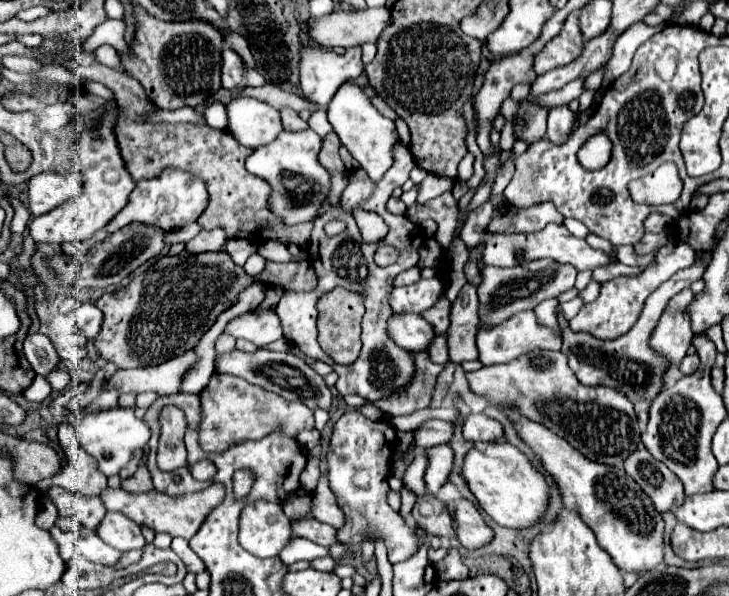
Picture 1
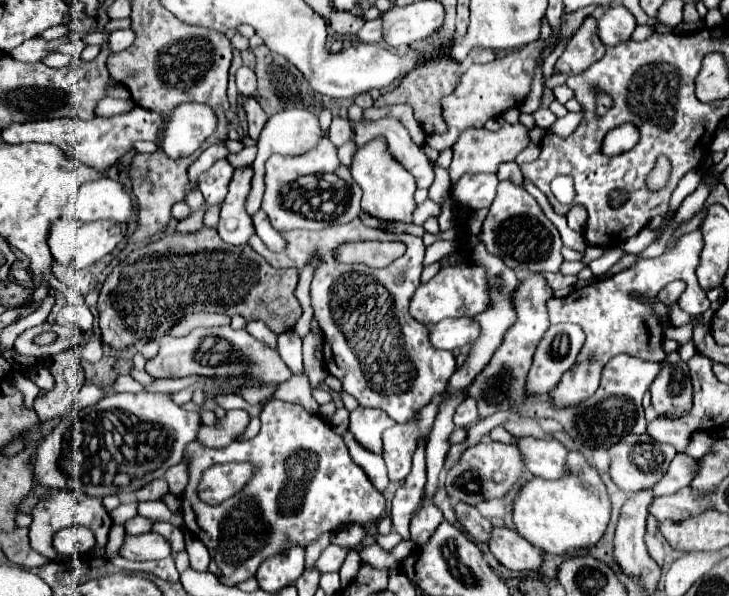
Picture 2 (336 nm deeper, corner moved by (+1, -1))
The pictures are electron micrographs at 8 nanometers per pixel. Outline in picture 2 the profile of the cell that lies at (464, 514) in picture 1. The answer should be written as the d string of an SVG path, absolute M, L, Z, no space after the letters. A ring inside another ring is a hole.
M493 528L487 544L491 554L509 570L537 570L541 564L541 552L515 530Z

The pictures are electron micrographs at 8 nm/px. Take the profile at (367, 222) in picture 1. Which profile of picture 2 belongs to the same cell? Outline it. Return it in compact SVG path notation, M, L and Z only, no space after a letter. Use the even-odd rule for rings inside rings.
M334 117L329 127L329 138L338 148L351 140L352 129L347 119Z

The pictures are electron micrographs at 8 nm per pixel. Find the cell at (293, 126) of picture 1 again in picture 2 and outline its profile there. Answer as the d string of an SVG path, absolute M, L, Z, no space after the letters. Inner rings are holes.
M243 66L237 70L237 88L241 94L247 94L251 98L259 98L259 92L257 92L257 78L253 74L251 68Z

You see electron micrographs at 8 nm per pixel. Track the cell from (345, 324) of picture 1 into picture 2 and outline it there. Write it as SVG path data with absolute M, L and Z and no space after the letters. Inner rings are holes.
M201 228L199 232L193 232L193 234L169 234L169 236L161 238L161 240L155 240L155 242L147 244L145 248L139 248L139 250L133 250L131 254L127 254L113 268L113 272L107 276L107 280L101 286L101 294L99 294L99 302L97 302L97 312L99 312L99 322L101 322L101 336L103 336L103 342L107 346L111 346L113 350L127 350L131 346L143 346L143 344L147 344L151 340L161 340L163 336L167 336L169 330L185 314L191 314L191 312L217 312L217 314L227 314L227 316L243 316L247 322L249 320L263 320L275 334L283 334L283 332L291 330L295 326L295 322L299 320L299 316L301 316L301 306L299 306L299 302L295 300L295 294L293 294L295 284L297 284L297 270L295 268L277 270L277 268L269 266L263 260L263 256L259 256L249 244L245 244L245 246L231 246L231 244L223 242L215 228Z

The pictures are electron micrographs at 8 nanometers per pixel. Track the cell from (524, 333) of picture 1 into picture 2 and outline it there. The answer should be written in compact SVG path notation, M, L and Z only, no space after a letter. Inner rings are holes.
M689 232L683 234L675 248L671 252L661 254L659 258L651 260L639 260L635 266L629 270L623 270L615 276L603 278L599 282L593 282L585 288L575 288L569 296L565 298L551 298L547 300L547 314L551 324L563 324L563 322L573 322L579 324L585 332L585 346L577 358L575 368L567 370L563 374L563 380L559 386L553 388L549 394L553 404L557 408L579 404L585 398L589 398L597 388L599 388L599 378L603 366L617 354L629 354L629 356L639 356L641 360L649 362L661 362L665 360L665 350L663 350L663 328L661 320L657 318L655 310L651 304L643 302L647 298L657 298L659 290L673 282L673 280L683 280L687 284L685 292L677 300L677 306L689 316L703 314L711 302L707 300L705 292L699 288L695 280L695 264L699 264L699 248L703 246L701 232Z

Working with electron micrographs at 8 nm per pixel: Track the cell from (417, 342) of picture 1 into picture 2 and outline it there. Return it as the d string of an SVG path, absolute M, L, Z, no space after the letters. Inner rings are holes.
M447 318L429 326L429 342L437 350L455 350L471 344L479 336L479 326L471 318Z

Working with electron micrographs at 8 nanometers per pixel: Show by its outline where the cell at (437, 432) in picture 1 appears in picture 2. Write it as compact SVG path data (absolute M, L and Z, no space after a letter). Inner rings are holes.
M463 400L461 406L457 406L455 410L455 416L453 416L453 422L457 428L467 428L471 424L475 424L479 420L479 414L477 414L477 406L475 406L475 400Z

